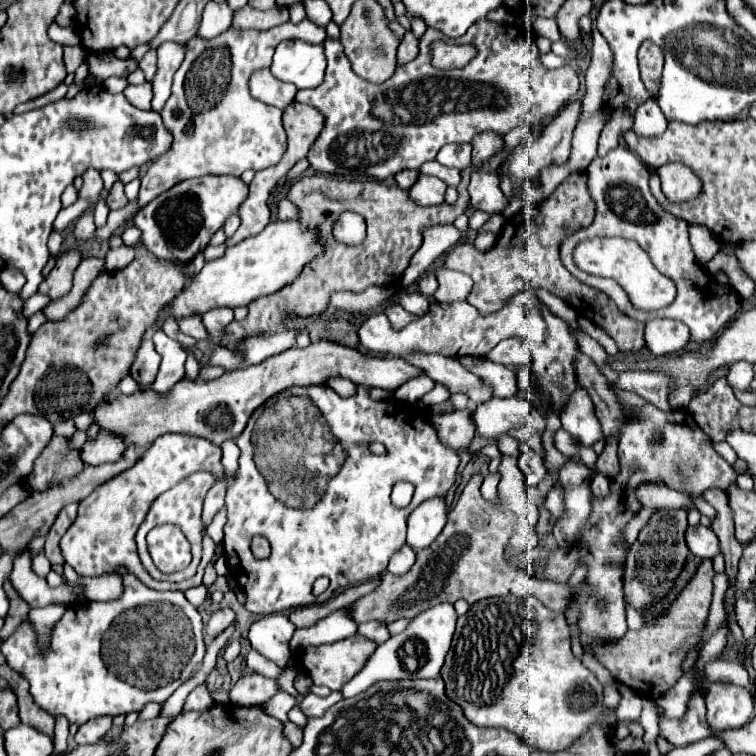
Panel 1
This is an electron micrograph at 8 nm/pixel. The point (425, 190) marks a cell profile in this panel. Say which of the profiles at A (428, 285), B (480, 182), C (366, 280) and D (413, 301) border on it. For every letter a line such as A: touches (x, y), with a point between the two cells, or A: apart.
A: apart
B: apart
C: touches (421, 205)
D: apart

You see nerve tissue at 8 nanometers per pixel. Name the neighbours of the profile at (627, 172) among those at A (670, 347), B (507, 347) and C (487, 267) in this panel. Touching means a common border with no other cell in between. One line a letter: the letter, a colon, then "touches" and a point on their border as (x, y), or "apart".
A: touches (673, 319)
B: apart
C: touches (577, 277)

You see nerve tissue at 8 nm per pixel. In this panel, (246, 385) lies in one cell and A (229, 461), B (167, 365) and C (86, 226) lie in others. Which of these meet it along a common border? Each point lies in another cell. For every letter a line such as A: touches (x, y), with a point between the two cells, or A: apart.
A: touches (226, 440)
B: touches (168, 392)
C: apart

